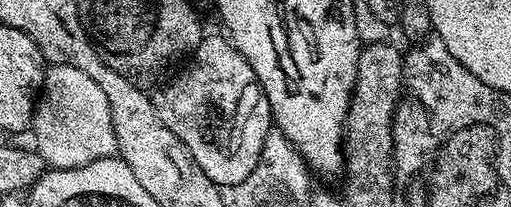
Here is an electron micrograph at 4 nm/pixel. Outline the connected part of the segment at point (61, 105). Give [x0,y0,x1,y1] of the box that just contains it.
[30,64,117,169]

